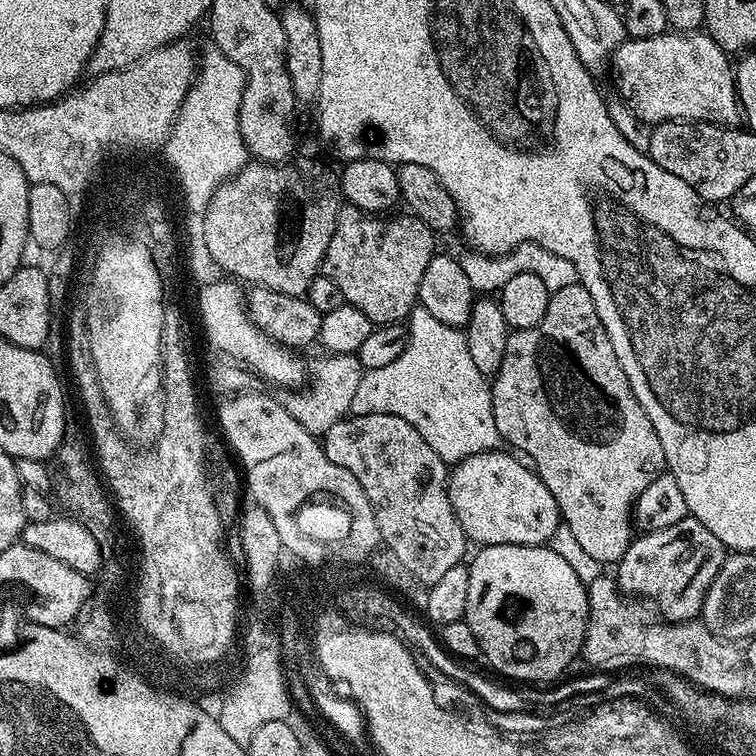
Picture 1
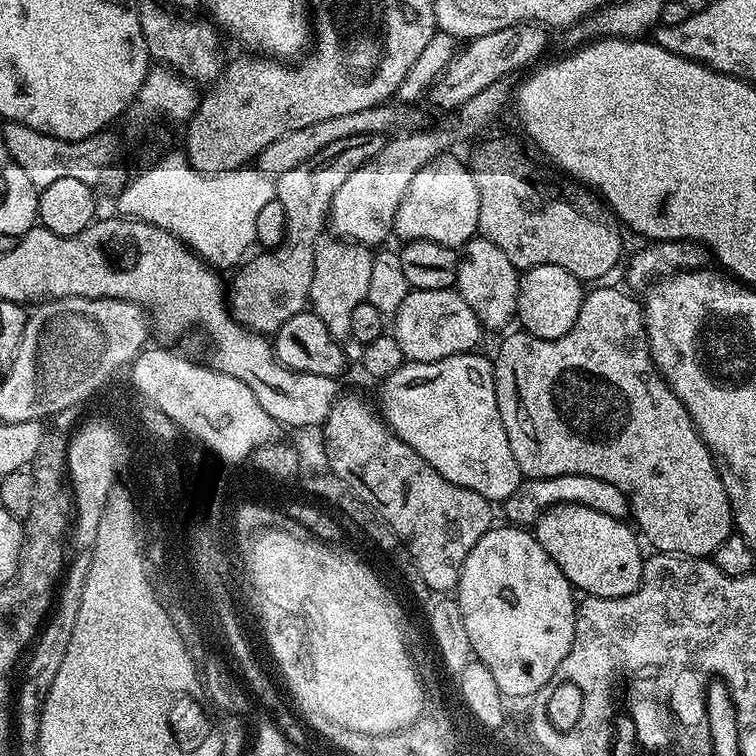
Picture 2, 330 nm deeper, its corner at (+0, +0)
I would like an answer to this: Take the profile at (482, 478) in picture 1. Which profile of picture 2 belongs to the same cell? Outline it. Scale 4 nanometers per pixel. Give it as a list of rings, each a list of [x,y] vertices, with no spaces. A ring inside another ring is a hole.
[[[556,504],[541,512],[534,535],[573,589],[581,588],[584,594],[598,598],[622,598],[638,590],[646,556],[640,553],[641,541],[631,523],[610,518],[610,514],[598,514],[598,510],[586,506]]]

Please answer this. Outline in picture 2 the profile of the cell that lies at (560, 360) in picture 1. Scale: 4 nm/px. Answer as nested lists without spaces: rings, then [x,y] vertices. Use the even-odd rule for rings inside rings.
[[[593,287],[587,293],[582,302],[582,306],[578,310],[578,322],[574,322],[574,326],[570,331],[557,340],[543,340],[537,336],[531,336],[529,332],[523,330],[509,331],[504,341],[500,344],[500,353],[494,356],[494,367],[496,369],[496,393],[498,394],[498,410],[502,414],[502,426],[506,426],[506,438],[510,438],[510,451],[514,454],[514,462],[518,462],[518,470],[521,477],[524,478],[554,478],[562,474],[590,474],[590,478],[602,478],[602,482],[610,482],[610,486],[618,486],[618,490],[622,490],[622,494],[626,494],[628,499],[628,511],[631,519],[634,521],[635,527],[642,533],[643,539],[653,544],[656,552],[669,552],[675,556],[699,556],[701,558],[711,557],[717,550],[718,546],[722,546],[722,542],[726,542],[728,536],[734,532],[734,517],[732,515],[732,504],[728,501],[726,494],[726,486],[724,479],[720,477],[720,468],[718,461],[708,447],[704,445],[704,439],[698,434],[698,430],[694,426],[694,422],[690,418],[690,414],[686,410],[686,406],[682,406],[682,402],[674,394],[674,390],[670,390],[670,386],[664,381],[660,371],[656,369],[656,364],[652,361],[652,353],[648,350],[648,331],[644,329],[644,309],[639,299],[635,300],[623,287],[619,288],[598,288]]]

